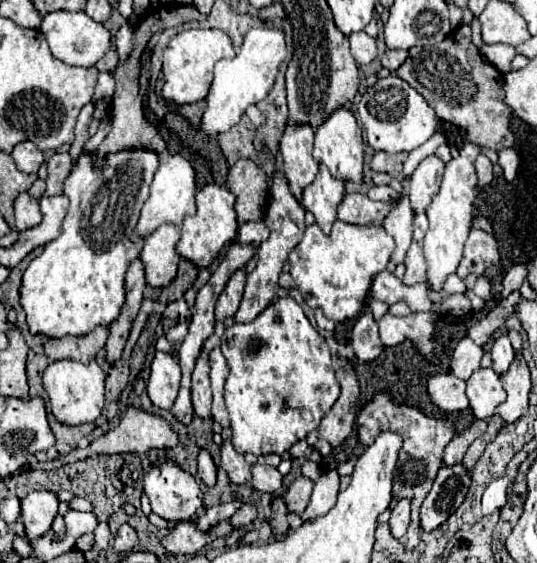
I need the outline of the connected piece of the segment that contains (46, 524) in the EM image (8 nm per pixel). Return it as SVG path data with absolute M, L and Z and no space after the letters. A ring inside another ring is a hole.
M49 490L31 492L21 500L21 516L27 530L27 542L35 542L51 528L57 516L57 508L59 498L55 492Z

